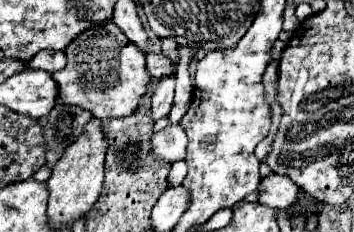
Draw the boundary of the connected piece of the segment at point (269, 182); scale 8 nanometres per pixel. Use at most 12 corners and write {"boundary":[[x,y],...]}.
{"boundary":[[286,175],[260,181],[258,203],[288,209],[300,187]]}

